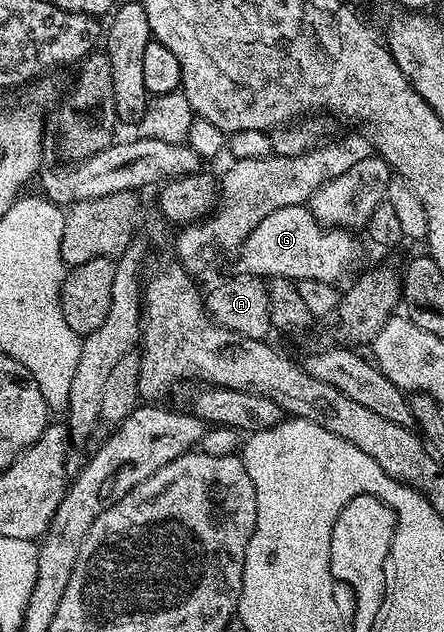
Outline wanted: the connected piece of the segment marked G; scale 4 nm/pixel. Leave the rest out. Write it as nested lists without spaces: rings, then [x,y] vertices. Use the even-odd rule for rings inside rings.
[[[306,205],[280,207],[280,211],[261,220],[236,258],[242,268],[239,270],[247,277],[286,277],[295,283],[312,279],[334,285],[358,261],[358,245],[354,237],[353,232],[323,225]]]

